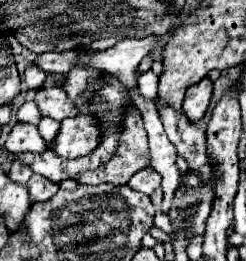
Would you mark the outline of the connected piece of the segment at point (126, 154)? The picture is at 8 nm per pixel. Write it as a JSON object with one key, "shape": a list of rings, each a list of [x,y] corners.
{"shape":[[[127,106],[121,118],[121,138],[117,152],[113,160],[105,162],[103,166],[87,171],[77,177],[79,184],[93,185],[105,184],[127,184],[131,176],[151,164],[149,156],[149,142],[147,142],[147,132],[143,128],[141,114],[135,106]]]}

